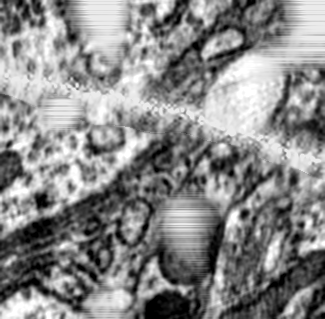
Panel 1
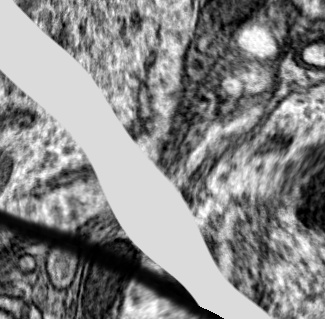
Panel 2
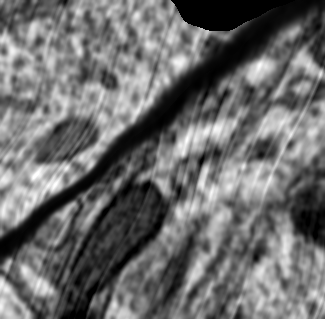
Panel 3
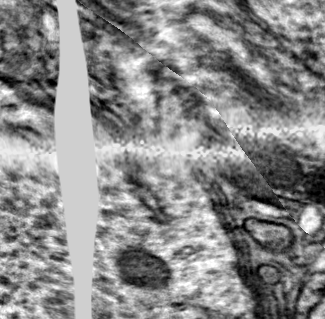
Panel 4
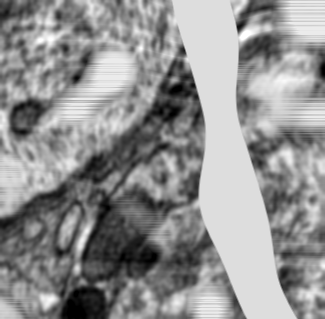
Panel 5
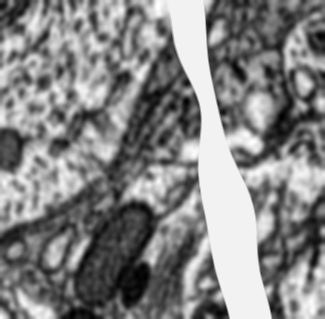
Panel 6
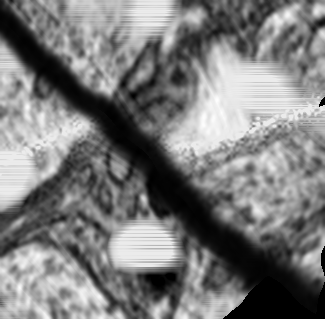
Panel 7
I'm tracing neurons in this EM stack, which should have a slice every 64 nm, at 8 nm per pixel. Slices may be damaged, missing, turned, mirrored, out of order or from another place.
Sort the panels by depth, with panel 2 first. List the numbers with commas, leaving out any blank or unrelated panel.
2, 3, 4, 6, 5, 7, 1

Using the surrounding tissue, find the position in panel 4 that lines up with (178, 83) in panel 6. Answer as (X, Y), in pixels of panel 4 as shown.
(50, 90)

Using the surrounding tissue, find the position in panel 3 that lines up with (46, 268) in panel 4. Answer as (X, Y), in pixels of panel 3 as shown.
(61, 82)

